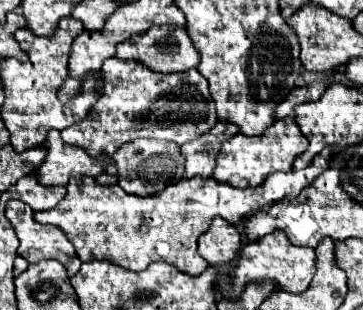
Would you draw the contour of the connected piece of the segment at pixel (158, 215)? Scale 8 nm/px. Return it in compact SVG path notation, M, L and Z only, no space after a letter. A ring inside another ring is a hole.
M314 159L314 163L300 171L276 171L268 175L266 183L260 187L248 189L234 189L226 183L216 183L214 179L192 177L180 179L154 197L128 195L120 185L98 185L90 177L80 181L72 179L66 185L66 197L54 209L34 213L34 219L44 225L60 227L82 263L98 259L132 271L142 271L154 261L166 261L178 271L198 277L206 271L208 263L198 255L196 241L214 217L222 217L228 223L242 223L246 215L266 209L284 197L298 195L302 187L308 187L324 169L328 169L328 163L320 165Z

